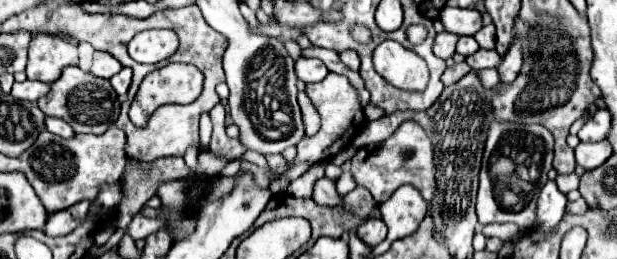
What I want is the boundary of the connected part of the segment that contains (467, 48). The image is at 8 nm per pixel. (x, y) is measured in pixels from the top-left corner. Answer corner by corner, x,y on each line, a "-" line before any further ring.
461,36
461,38
459,38
459,42
457,42
457,52
463,54
465,58
467,58
469,54
475,54
477,50
479,50
479,44
477,44
477,40
475,40
473,36

